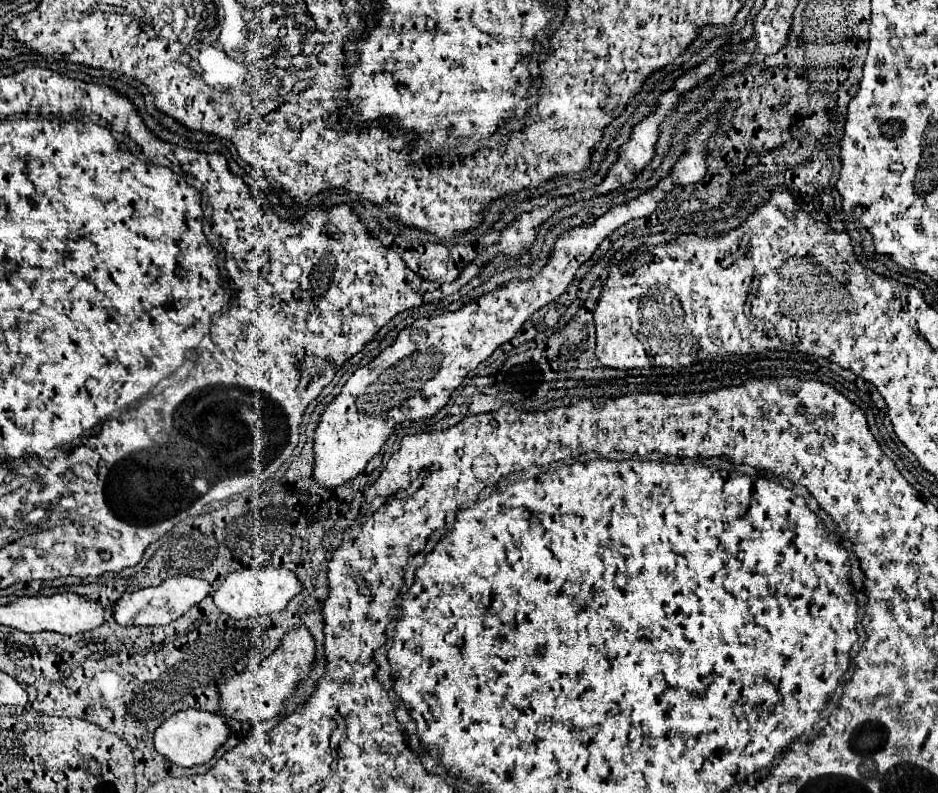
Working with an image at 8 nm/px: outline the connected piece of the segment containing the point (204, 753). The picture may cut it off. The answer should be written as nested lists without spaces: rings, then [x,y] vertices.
[[[185,709],[185,711],[173,713],[157,727],[153,743],[155,743],[155,749],[171,763],[179,767],[193,767],[193,765],[207,763],[215,755],[215,751],[227,741],[227,737],[229,737],[229,729],[223,717],[219,717],[217,713],[199,711],[199,709]]]

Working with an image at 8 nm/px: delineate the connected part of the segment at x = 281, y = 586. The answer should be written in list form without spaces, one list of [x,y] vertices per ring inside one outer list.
[[[245,569],[237,573],[229,573],[219,589],[213,593],[213,603],[221,613],[225,613],[231,619],[245,619],[245,617],[259,617],[273,611],[285,609],[291,597],[295,597],[301,591],[301,583],[289,569]]]

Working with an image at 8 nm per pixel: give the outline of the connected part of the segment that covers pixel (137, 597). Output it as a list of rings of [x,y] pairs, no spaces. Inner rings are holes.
[[[179,575],[179,577],[165,579],[161,585],[155,585],[155,587],[123,593],[123,597],[119,597],[117,601],[111,603],[111,611],[113,611],[113,619],[121,627],[167,625],[167,623],[175,621],[177,617],[181,617],[191,605],[203,601],[209,591],[211,591],[211,587],[209,587],[207,581],[195,579],[195,577],[187,577],[187,575]]]

